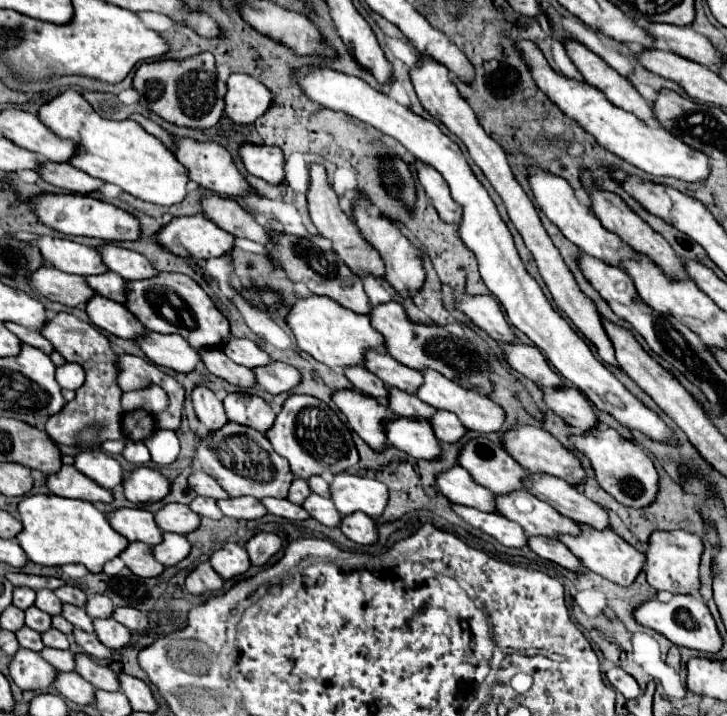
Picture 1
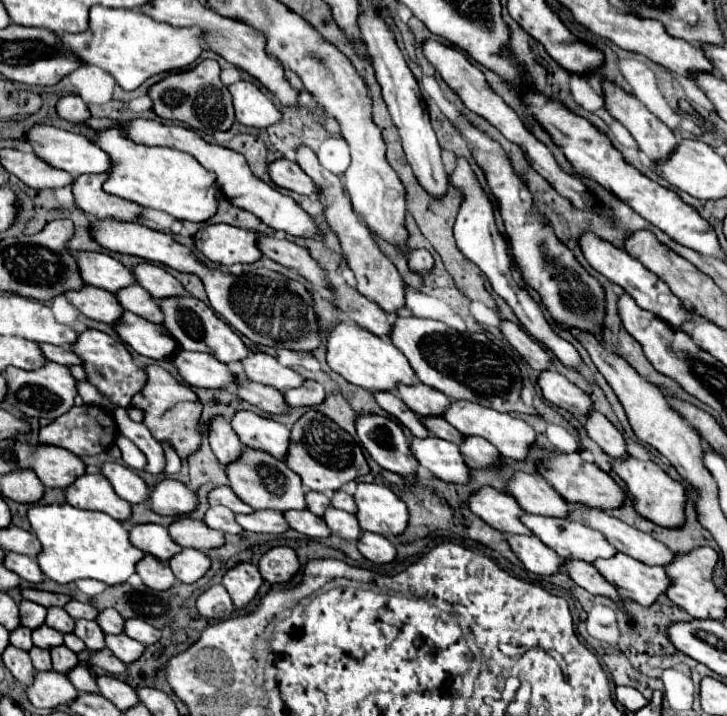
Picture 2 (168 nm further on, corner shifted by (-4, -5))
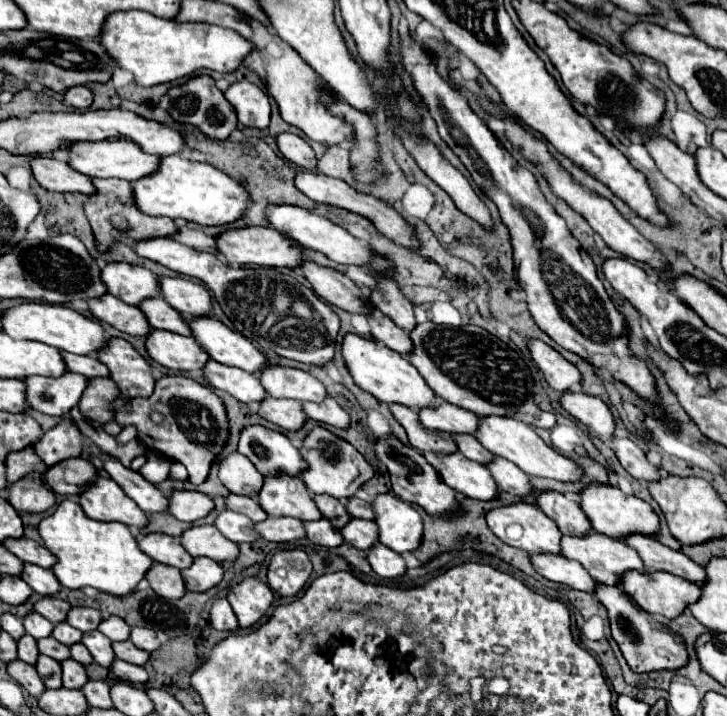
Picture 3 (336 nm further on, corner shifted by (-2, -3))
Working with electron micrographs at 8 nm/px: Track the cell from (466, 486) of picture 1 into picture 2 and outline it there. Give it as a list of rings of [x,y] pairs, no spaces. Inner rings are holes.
[[[485,486],[479,492],[471,494],[469,508],[499,532],[527,534],[527,536],[531,534],[527,526],[523,526],[521,522],[521,516],[525,514],[525,510],[515,502],[515,498],[511,498],[511,494]]]

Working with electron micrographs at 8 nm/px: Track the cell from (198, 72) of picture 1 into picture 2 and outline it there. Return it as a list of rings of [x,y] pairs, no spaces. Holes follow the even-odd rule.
[[[203,60],[191,70],[169,74],[165,80],[151,86],[149,96],[153,100],[153,112],[159,118],[189,124],[189,128],[199,130],[203,134],[225,132],[235,122],[231,94],[219,80],[219,64],[215,60]]]

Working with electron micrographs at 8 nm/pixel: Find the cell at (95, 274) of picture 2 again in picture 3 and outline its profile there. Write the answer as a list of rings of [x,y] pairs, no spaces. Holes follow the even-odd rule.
[[[107,262],[101,268],[101,280],[107,292],[123,302],[137,306],[143,298],[159,296],[159,282],[153,272],[143,266],[133,266],[125,262]]]

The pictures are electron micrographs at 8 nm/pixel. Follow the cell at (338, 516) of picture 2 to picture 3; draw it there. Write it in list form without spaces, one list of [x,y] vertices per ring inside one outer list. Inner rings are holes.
[[[351,518],[343,528],[341,536],[345,542],[359,550],[369,550],[377,542],[377,528],[373,528],[373,520],[363,518]]]

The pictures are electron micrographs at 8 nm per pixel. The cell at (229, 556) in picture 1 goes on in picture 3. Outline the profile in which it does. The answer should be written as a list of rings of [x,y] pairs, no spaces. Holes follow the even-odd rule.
[[[249,576],[227,592],[227,600],[239,620],[239,626],[249,628],[267,612],[273,600],[273,590],[257,576]]]

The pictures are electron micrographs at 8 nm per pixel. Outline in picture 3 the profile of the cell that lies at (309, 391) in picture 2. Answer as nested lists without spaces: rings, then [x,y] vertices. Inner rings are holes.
[[[325,396],[325,400],[319,404],[303,402],[303,410],[309,418],[313,418],[317,422],[325,422],[325,424],[331,424],[337,428],[349,426],[349,414],[331,396]]]

